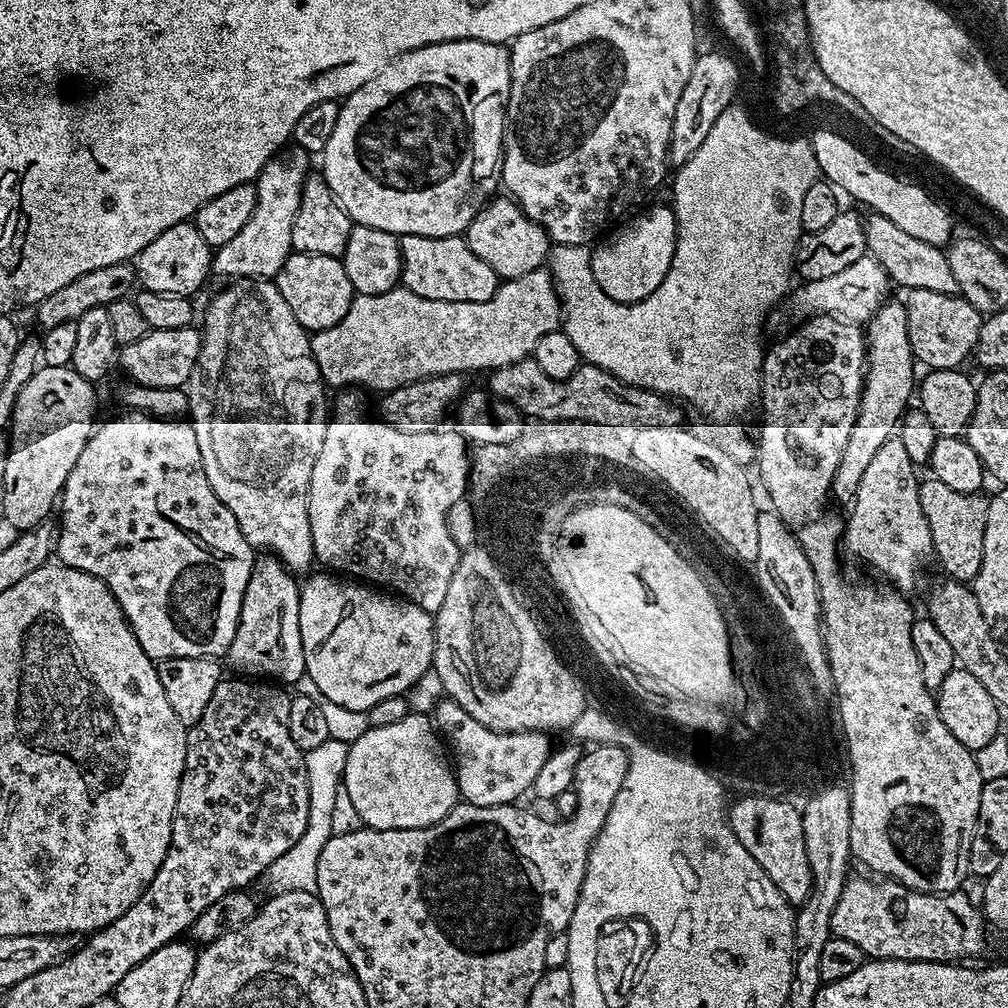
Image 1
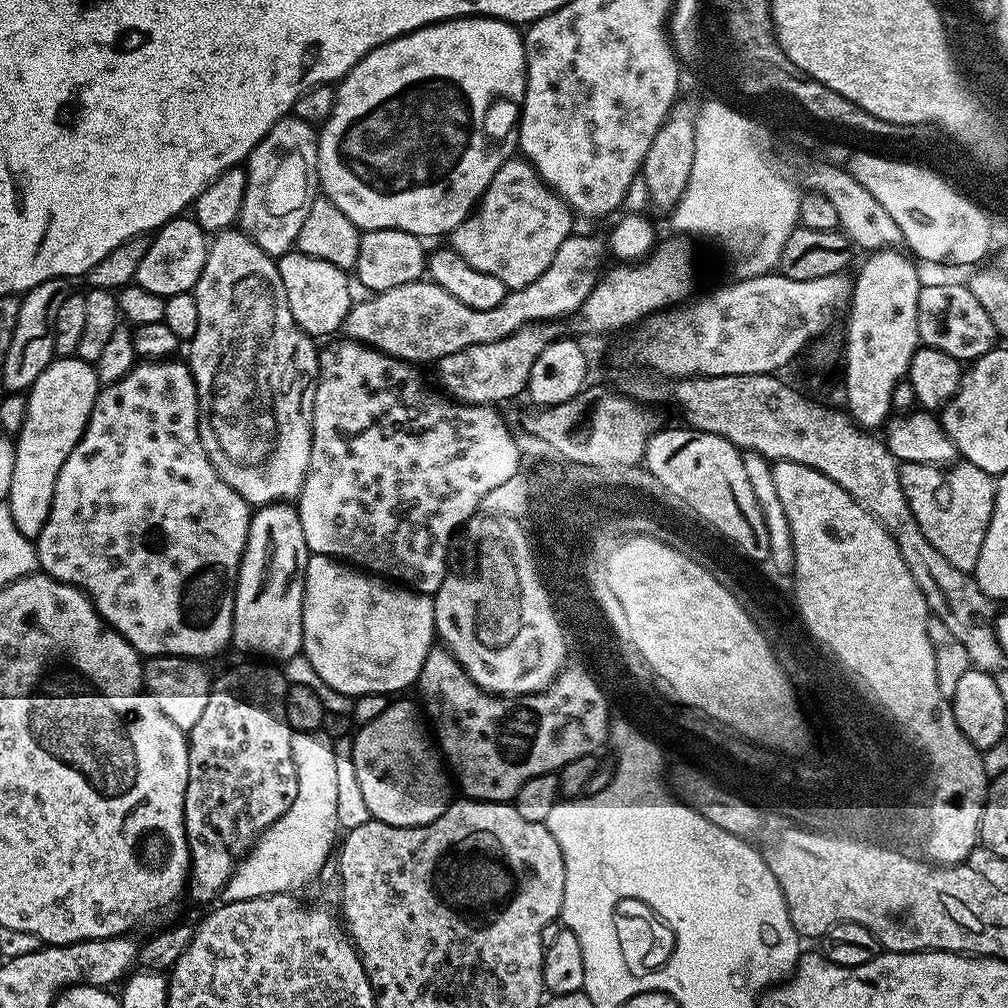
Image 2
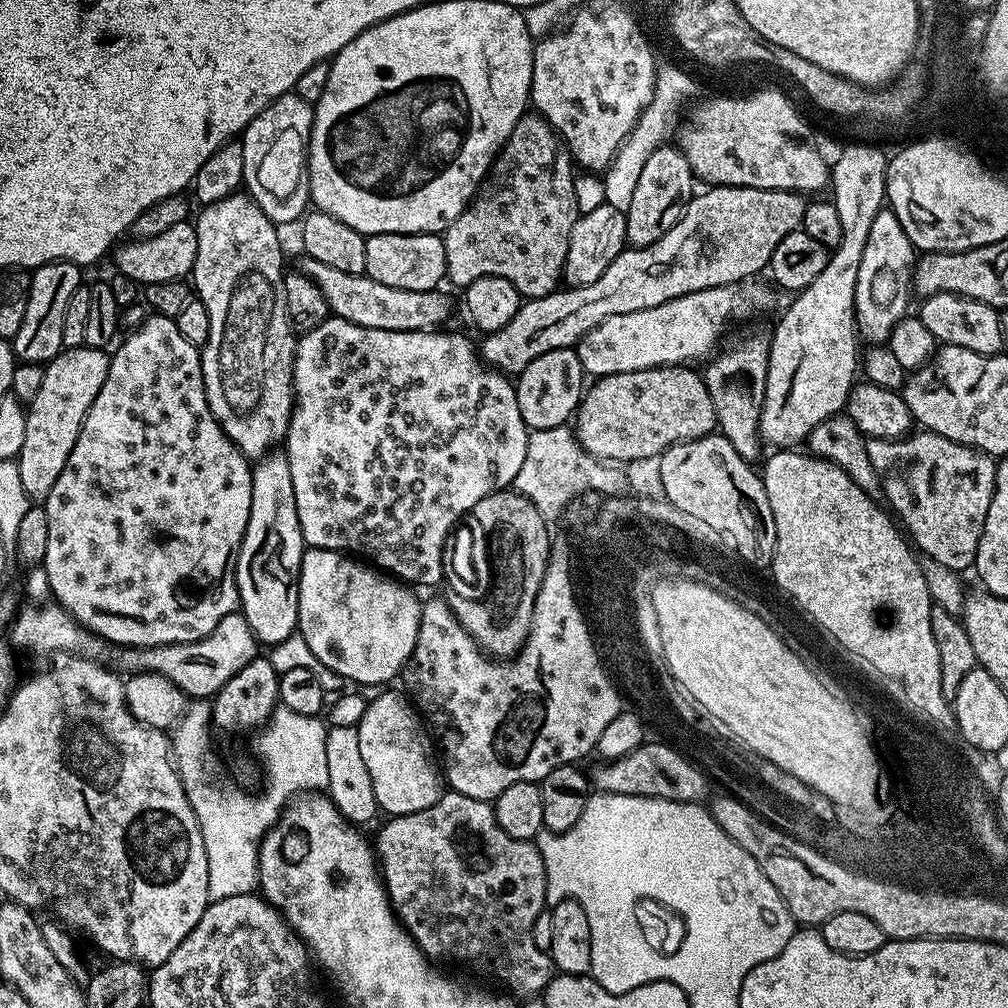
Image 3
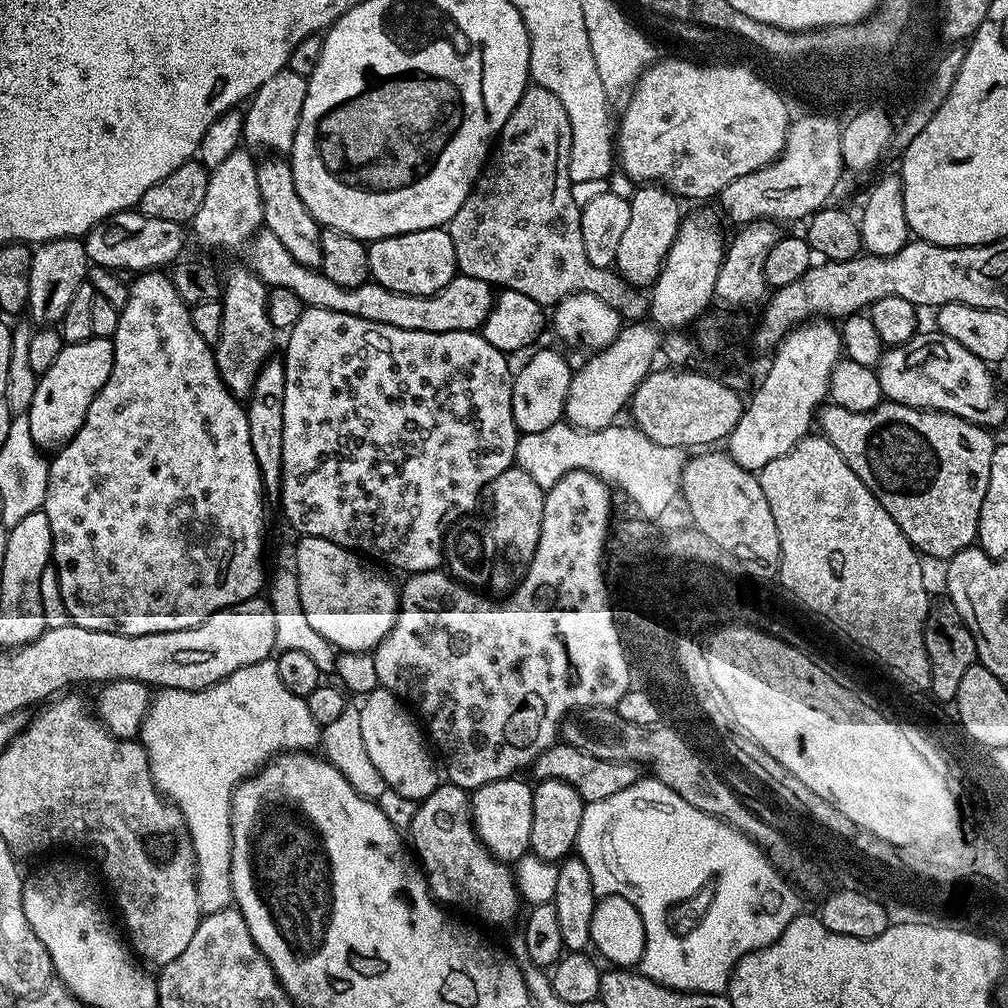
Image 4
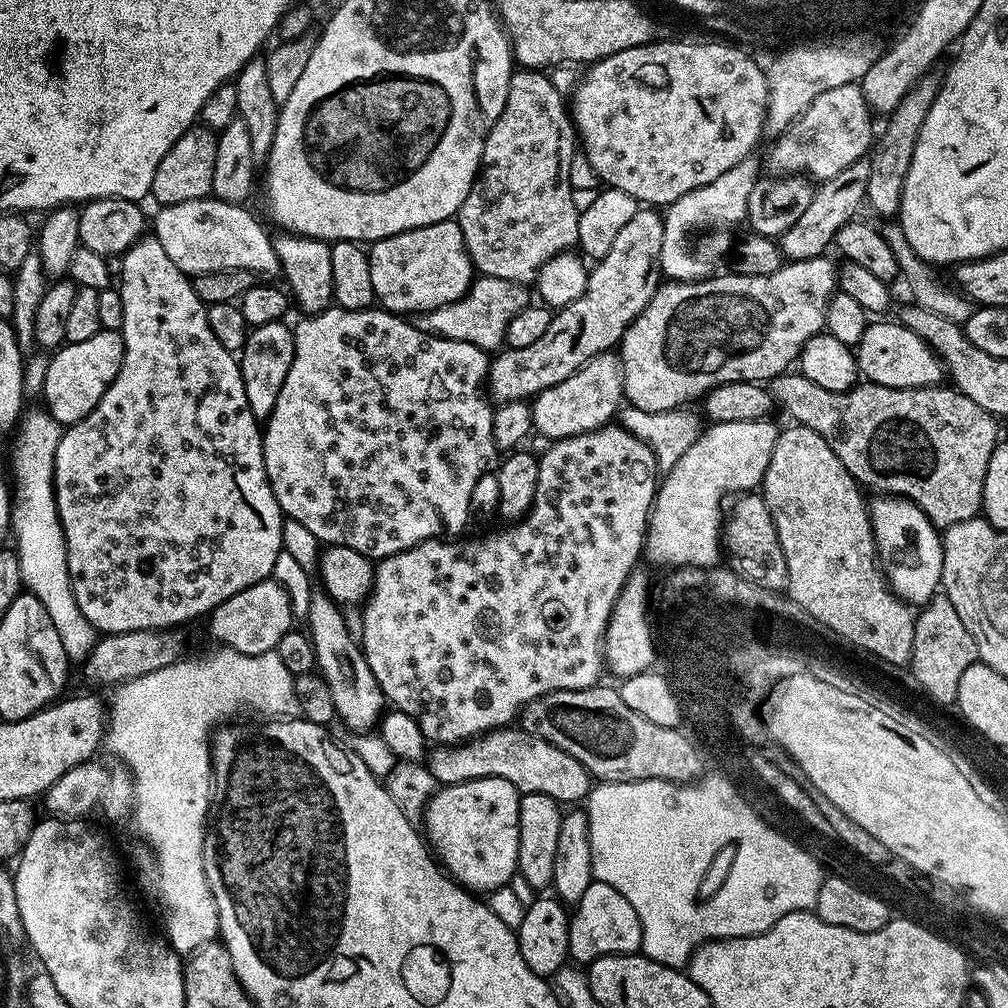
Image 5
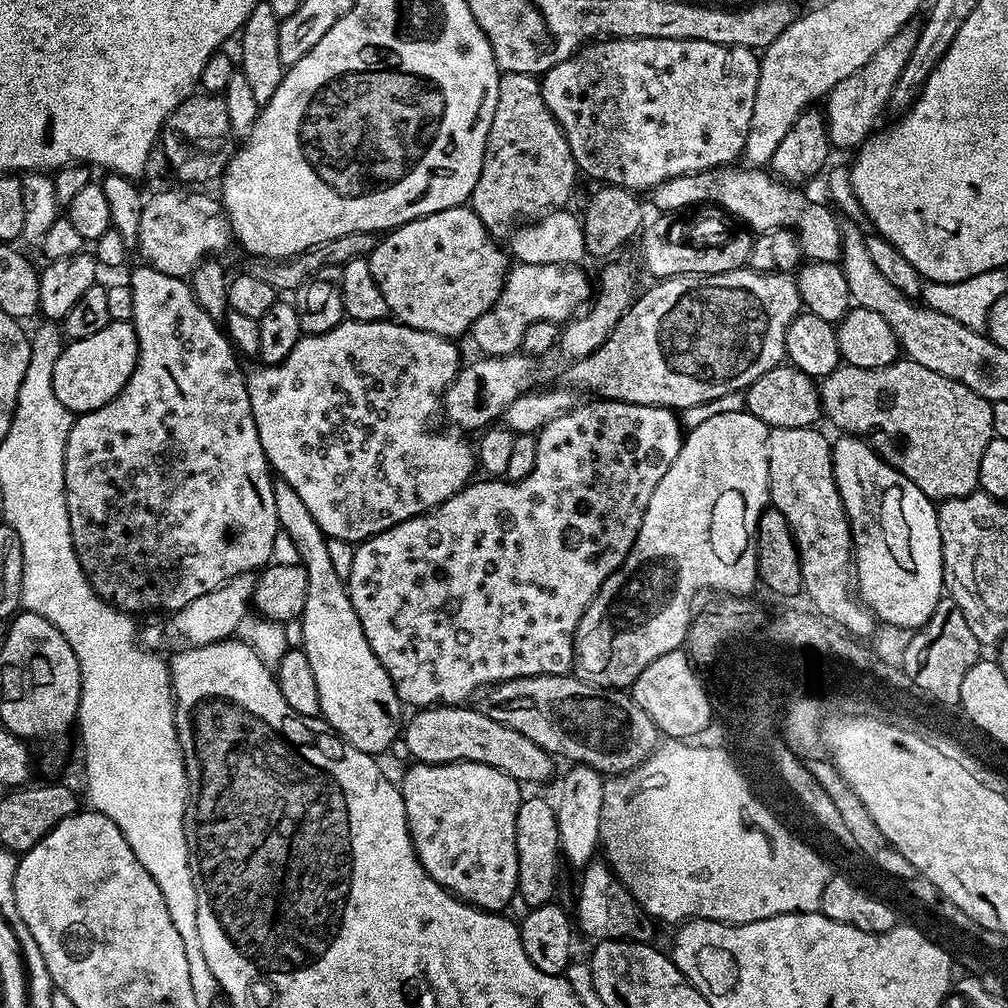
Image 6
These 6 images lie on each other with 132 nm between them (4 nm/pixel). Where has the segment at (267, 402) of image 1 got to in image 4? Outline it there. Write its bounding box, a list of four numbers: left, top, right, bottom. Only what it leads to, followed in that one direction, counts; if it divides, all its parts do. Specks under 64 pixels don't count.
[190,147,278,398]

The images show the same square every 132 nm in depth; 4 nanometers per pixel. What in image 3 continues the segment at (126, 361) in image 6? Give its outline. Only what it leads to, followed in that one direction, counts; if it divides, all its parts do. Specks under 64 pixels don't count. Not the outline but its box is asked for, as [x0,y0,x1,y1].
[18,348,109,502]

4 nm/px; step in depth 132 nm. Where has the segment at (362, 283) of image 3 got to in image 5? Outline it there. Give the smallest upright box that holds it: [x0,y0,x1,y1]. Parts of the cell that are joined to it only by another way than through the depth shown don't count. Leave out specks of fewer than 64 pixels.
[154,195,530,354]

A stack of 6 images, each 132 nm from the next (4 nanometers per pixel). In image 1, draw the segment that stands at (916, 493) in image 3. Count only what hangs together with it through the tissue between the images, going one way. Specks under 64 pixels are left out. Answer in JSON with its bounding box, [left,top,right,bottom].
[918,478,989,582]

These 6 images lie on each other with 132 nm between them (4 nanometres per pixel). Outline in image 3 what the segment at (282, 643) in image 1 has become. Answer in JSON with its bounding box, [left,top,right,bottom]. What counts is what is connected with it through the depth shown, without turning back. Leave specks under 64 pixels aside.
[236,451,305,645]

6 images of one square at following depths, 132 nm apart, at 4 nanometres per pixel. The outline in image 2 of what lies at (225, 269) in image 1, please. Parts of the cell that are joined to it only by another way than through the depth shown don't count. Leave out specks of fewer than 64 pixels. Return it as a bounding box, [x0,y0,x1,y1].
[238,118,318,258]

